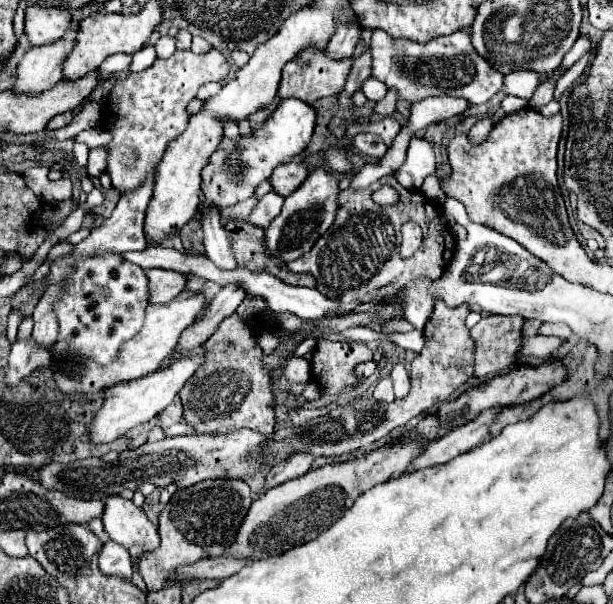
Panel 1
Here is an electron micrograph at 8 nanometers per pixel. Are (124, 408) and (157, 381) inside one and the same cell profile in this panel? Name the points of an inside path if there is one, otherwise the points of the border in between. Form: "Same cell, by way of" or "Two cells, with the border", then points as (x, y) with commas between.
Same cell, by way of (140, 400)

